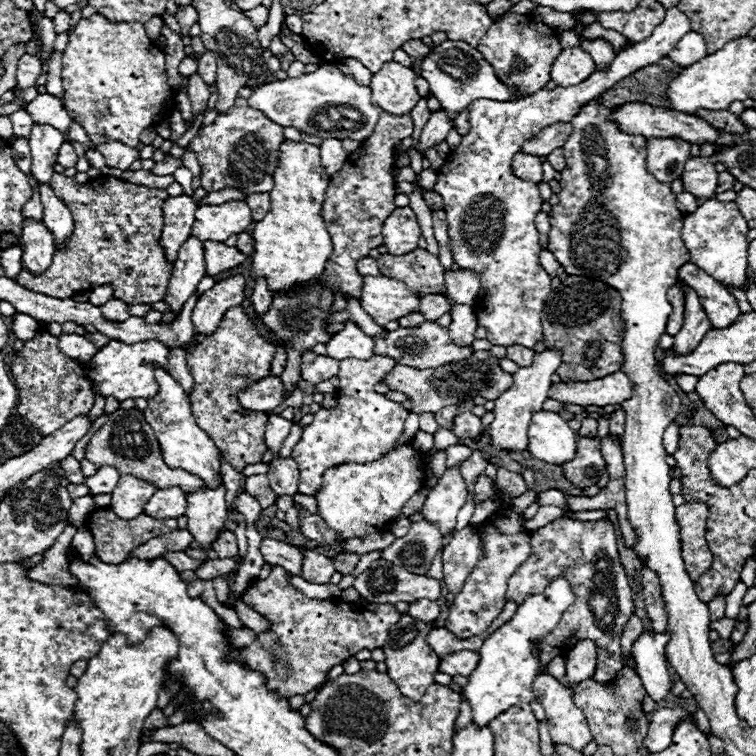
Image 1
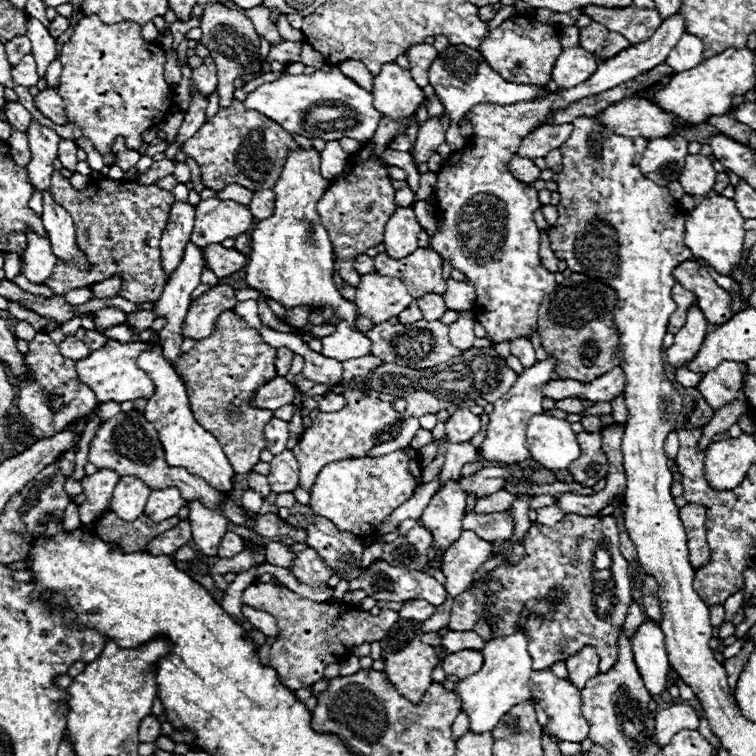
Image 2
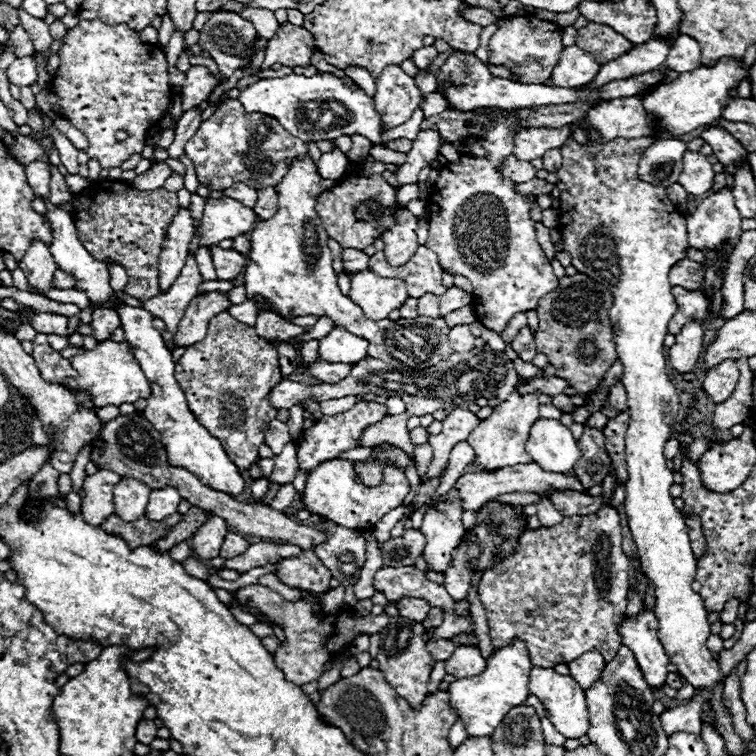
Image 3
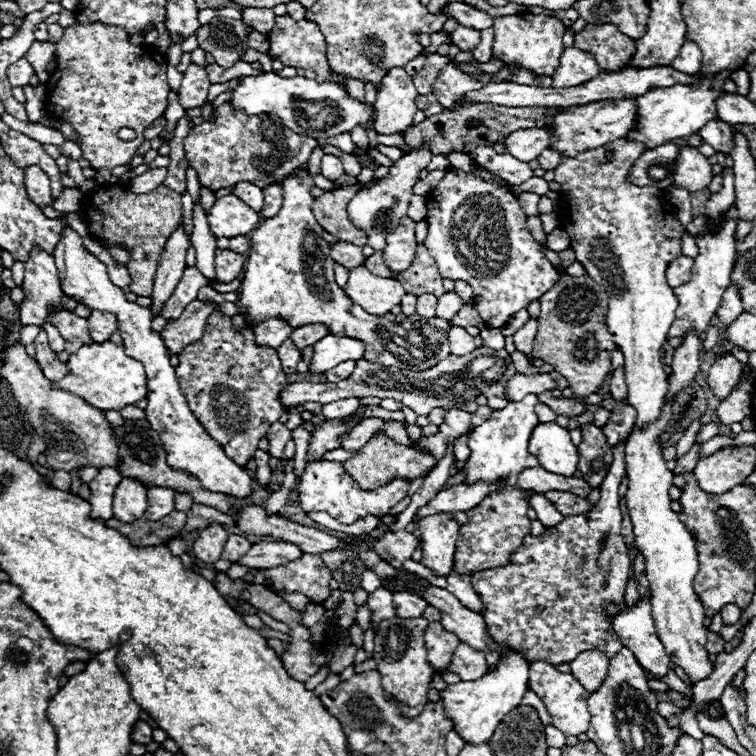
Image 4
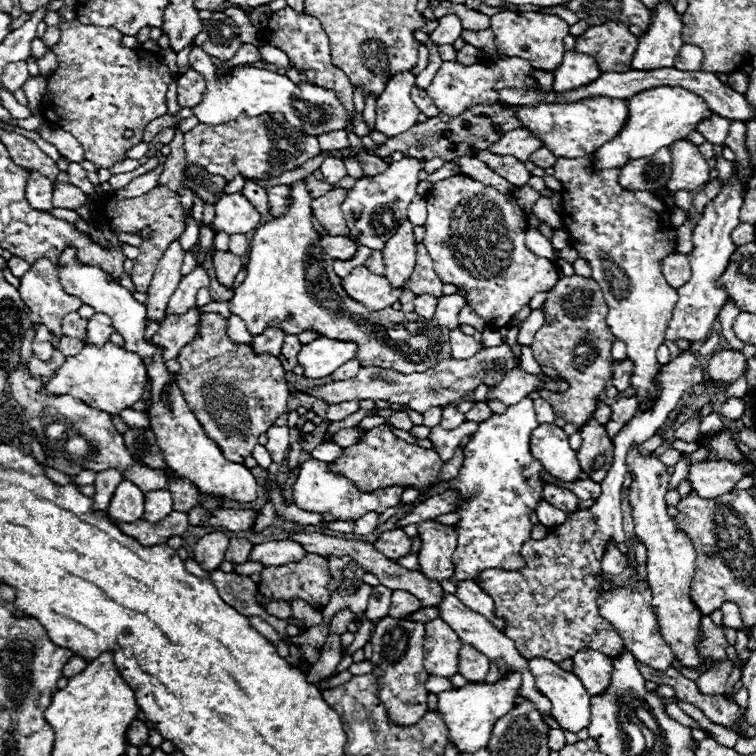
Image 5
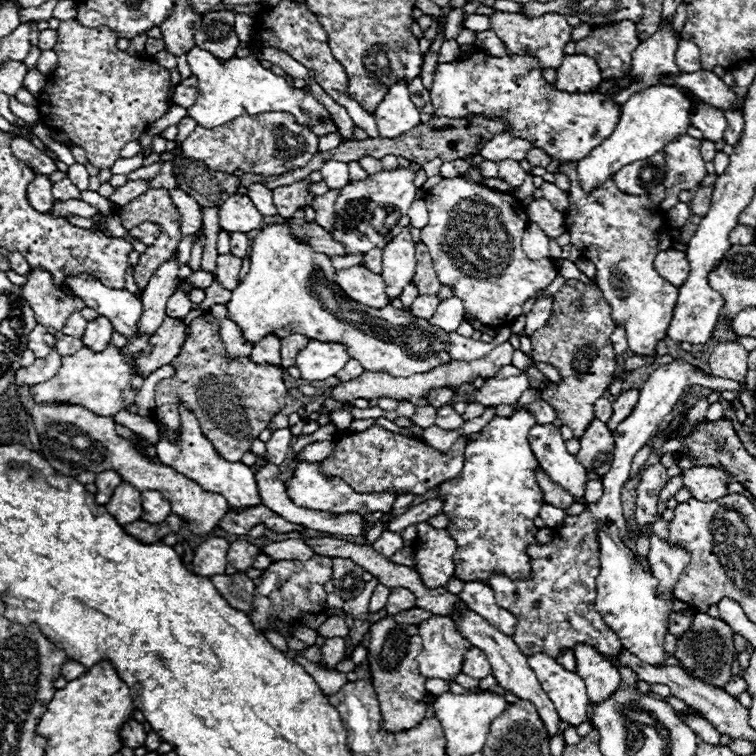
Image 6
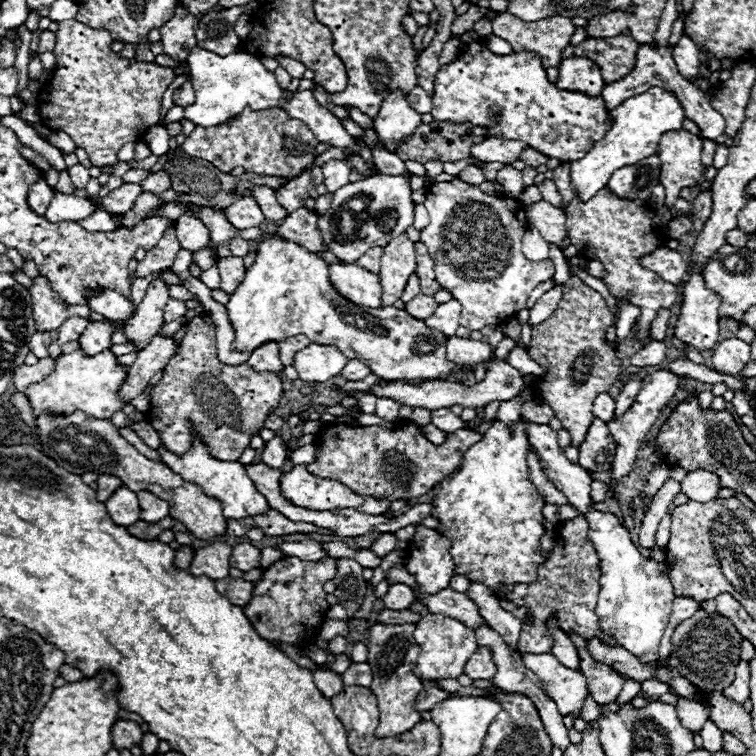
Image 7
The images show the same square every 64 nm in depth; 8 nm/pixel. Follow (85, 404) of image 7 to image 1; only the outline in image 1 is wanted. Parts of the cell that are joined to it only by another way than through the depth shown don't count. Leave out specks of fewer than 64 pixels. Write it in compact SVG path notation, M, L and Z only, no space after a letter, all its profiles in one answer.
M112 340L110 344L106 344L94 354L92 362L96 364L96 370L88 372L86 376L90 380L96 380L98 390L104 396L116 396L116 400L120 402L128 398L152 398L160 390L154 378L154 370L156 366L168 370L168 354L170 354L170 348L158 340L146 340L136 344L124 344L120 340Z

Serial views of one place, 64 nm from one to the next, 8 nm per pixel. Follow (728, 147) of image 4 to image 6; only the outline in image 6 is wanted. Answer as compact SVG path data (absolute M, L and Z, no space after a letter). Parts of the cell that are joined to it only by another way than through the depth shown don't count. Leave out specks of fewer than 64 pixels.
M698 100L698 110L696 116L692 116L692 124L704 134L706 140L718 142L724 138L726 132L726 116L722 112L716 112L714 108L708 108L708 104Z

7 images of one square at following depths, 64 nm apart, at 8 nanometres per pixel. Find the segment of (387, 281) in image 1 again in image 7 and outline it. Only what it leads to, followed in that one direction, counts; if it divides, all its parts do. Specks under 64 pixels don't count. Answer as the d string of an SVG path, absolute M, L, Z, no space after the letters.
M332 264L330 278L334 288L356 306L364 308L382 306L382 284L378 274L372 274L356 264L346 264L346 266Z

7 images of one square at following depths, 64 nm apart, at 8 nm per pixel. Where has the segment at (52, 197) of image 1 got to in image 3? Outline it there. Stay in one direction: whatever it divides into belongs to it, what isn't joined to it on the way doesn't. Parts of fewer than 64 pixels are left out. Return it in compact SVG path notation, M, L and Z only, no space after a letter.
M48 198L44 200L46 202L46 214L44 214L44 220L52 226L52 244L50 244L50 252L56 260L56 264L72 274L76 274L76 278L80 280L80 284L76 284L78 290L84 290L88 294L88 298L92 302L104 302L104 300L110 300L114 294L112 294L112 288L108 284L108 272L106 272L106 266L100 264L98 260L94 260L88 250L80 244L78 240L78 232L76 232L76 226L74 226L74 220L72 216L66 212L66 210L60 210L58 206L54 206Z

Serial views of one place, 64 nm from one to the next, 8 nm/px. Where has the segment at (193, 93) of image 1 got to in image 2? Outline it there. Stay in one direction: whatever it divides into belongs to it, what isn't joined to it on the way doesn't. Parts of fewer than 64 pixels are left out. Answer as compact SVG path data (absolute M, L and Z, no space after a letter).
M198 92L192 94L192 104L190 104L190 108L188 108L184 120L182 120L182 126L180 126L180 130L178 130L178 136L176 136L174 144L166 150L166 156L168 156L168 158L174 158L176 150L182 148L182 142L188 140L192 134L196 134L196 132L200 130L200 126L204 124L208 98L210 98L210 96L202 96L202 94L198 94Z

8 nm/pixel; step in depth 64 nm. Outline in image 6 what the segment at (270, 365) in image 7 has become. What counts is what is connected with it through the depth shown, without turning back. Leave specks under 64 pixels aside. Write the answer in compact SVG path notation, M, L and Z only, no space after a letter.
M268 334L258 340L252 348L252 360L256 362L272 362L280 364L280 338L276 334Z

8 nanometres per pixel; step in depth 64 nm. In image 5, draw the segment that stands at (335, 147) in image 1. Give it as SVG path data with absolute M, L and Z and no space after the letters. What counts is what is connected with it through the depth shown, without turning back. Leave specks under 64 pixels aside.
M332 156L324 158L324 162L320 164L320 172L322 172L322 176L324 176L324 180L326 180L328 184L334 184L334 182L338 182L340 178L346 176L344 162L342 162L340 158L332 158Z

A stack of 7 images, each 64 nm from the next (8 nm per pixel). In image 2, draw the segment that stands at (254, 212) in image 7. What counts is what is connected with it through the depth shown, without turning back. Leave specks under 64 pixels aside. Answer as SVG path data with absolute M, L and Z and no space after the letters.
M216 198L202 200L196 208L196 222L190 240L200 248L208 244L220 244L226 238L244 234L252 222L252 212L244 204Z

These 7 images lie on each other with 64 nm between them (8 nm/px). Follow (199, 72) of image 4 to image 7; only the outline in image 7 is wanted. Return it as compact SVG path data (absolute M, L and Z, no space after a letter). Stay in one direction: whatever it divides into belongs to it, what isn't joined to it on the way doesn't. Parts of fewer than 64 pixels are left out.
M184 82L178 90L174 90L174 104L176 106L190 106L194 104L194 88L192 88L192 82Z

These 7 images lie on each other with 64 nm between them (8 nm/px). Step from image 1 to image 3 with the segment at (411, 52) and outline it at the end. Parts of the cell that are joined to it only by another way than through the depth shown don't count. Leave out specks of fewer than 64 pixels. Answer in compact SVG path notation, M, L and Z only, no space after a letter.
M422 46L420 50L416 50L416 52L414 52L412 62L416 64L418 72L424 72L424 70L434 62L434 58L436 58L436 56L438 56L438 52L436 52L436 48L434 48L434 46Z

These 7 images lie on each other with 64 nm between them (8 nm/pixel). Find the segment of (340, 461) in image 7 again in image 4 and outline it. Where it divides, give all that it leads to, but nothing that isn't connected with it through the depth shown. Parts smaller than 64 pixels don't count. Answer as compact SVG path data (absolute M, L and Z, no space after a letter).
M374 436L362 450L356 452L354 458L346 460L344 462L346 466L346 472L364 488L364 490L374 490L378 486L384 486L388 480L400 476L400 478L406 478L406 480L414 480L422 474L428 474L434 466L434 458L432 454L422 454L418 452L416 448L406 448L406 446L400 446L396 442L392 442L390 438L386 436Z

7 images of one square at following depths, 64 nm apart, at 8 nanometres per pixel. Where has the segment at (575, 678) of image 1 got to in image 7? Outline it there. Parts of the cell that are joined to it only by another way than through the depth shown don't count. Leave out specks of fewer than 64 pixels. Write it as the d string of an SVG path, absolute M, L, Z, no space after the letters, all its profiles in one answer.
M572 634L572 644L578 650L578 658L580 658L580 672L588 682L588 694L592 696L594 702L598 704L610 704L618 698L622 684L624 684L624 676L620 676L616 670L612 670L610 666L596 662L590 654L588 654L588 642L584 642L580 636Z

